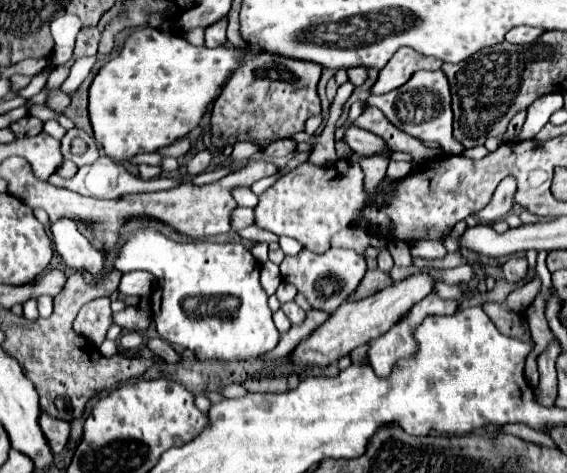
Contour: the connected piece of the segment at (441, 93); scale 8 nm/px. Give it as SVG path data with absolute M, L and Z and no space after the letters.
M441 70L435 72L415 72L409 82L401 88L395 88L381 96L369 96L367 104L377 106L385 118L399 130L421 142L437 142L447 154L457 154L463 146L453 138L453 112L451 112L451 94L447 78Z

